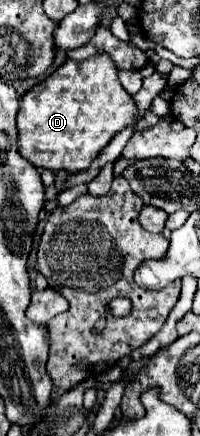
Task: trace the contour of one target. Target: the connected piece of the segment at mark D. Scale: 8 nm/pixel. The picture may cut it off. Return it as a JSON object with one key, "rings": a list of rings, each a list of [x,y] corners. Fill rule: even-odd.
{"rings":[[[96,54],[84,62],[66,60],[56,72],[52,72],[44,82],[36,84],[30,92],[26,92],[20,100],[20,110],[16,118],[18,128],[18,146],[20,156],[28,158],[32,166],[46,168],[46,170],[66,170],[68,174],[76,174],[86,170],[98,152],[128,124],[136,122],[138,106],[128,92],[124,92],[118,70],[112,64],[108,54]]]}

